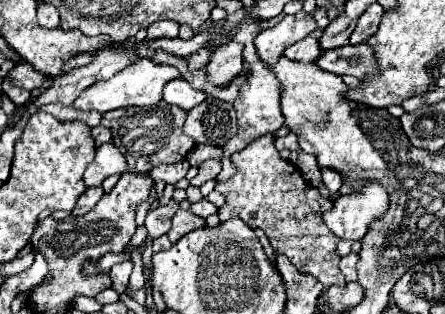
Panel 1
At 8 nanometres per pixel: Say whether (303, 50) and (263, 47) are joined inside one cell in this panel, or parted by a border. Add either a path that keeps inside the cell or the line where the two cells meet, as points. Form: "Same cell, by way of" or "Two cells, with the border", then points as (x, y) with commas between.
Two cells, with the border (283, 56), (284, 51), (290, 45), (302, 41), (302, 39), (309, 37), (310, 33), (314, 33), (316, 29), (319, 29)

